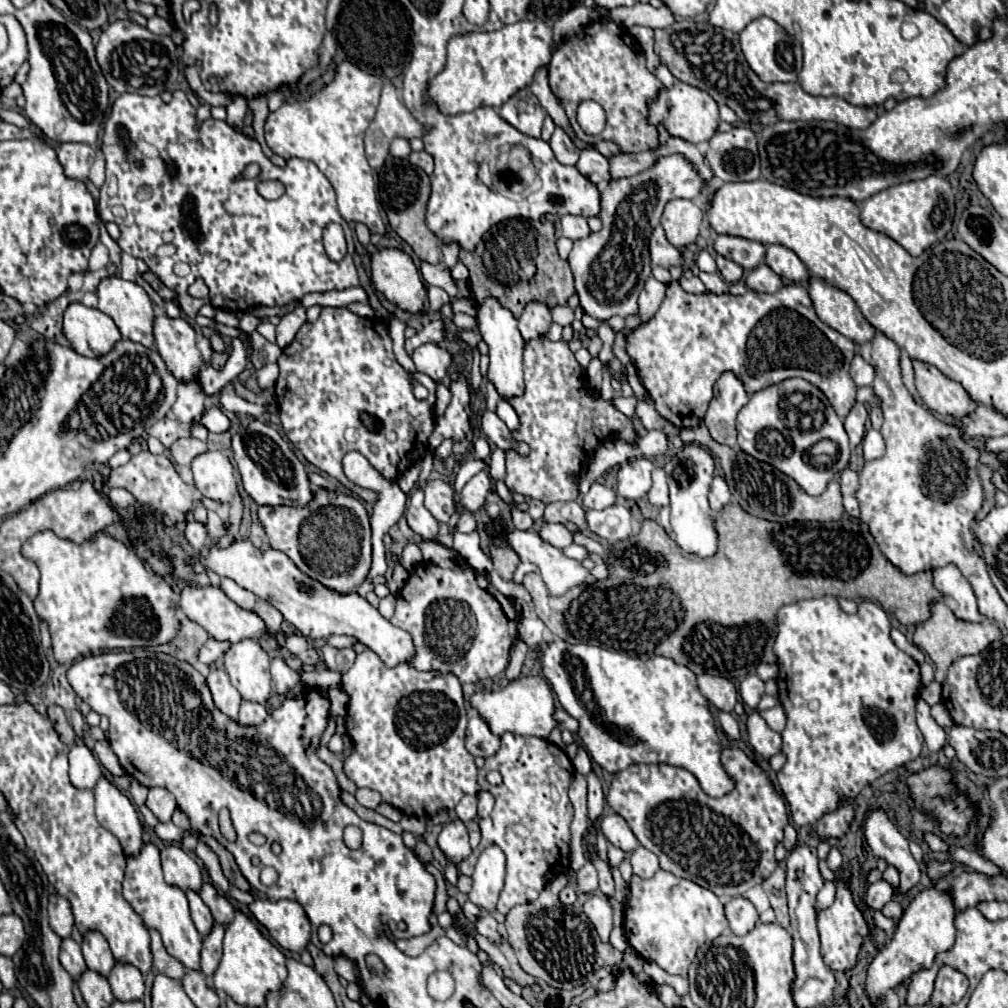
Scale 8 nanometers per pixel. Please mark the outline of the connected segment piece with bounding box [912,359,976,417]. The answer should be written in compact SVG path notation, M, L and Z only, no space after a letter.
M912 359L912 365L916 389L930 411L936 411L940 415L962 417L976 407L964 387L942 375L934 365L922 363L918 359Z

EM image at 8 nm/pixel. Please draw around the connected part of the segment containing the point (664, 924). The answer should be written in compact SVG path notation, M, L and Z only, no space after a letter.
M660 869L654 877L642 879L632 875L630 879L630 897L624 907L624 933L632 949L636 949L646 961L658 963L666 973L688 977L688 967L696 957L696 951L704 943L712 943L718 935L728 929L728 919L724 915L722 901L708 889L696 885L694 881L676 877L670 871Z

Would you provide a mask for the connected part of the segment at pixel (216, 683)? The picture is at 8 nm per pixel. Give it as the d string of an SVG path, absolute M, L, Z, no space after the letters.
M212 669L210 675L206 677L208 681L208 687L212 691L212 697L214 697L214 703L216 707L228 715L230 719L238 721L238 707L240 707L240 693L232 687L228 675L224 669Z

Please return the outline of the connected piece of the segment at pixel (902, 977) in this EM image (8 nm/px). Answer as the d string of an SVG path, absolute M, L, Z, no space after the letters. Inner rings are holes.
M932 887L916 895L916 899L908 905L904 915L900 917L894 935L882 945L878 955L872 959L868 967L866 995L878 1003L890 989L902 985L916 971L930 969L938 953L950 951L950 947L954 945L954 933L956 933L954 915L956 915L956 909L948 893Z

